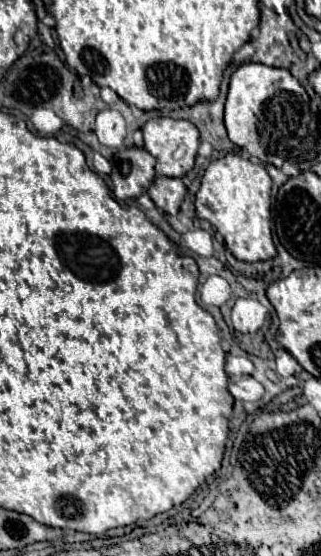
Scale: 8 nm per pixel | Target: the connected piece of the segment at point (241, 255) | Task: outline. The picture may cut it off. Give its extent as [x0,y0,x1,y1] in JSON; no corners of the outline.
[196,152,276,260]

